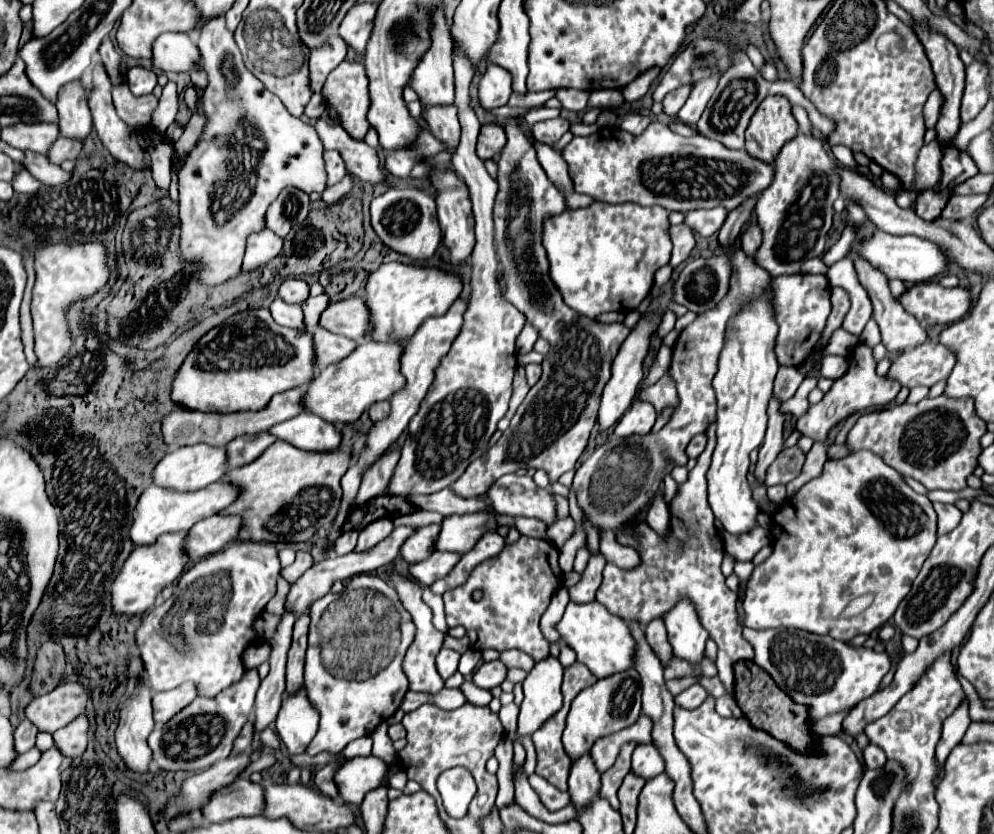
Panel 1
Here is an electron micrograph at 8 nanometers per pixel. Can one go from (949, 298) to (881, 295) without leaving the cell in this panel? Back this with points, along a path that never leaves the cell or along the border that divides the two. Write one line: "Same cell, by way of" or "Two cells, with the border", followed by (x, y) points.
Two cells, with the border (898, 298), (900, 304), (903, 304), (903, 307), (907, 310), (907, 313), (910, 313), (912, 316), (915, 316), (916, 320), (919, 320), (925, 326)

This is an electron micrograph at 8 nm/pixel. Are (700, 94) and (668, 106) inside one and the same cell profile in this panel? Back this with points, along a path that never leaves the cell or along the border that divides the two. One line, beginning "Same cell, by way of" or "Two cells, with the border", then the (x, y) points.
Two cells, with the border (676, 119), (677, 113), (679, 113), (679, 111), (683, 108), (683, 105), (685, 105), (687, 99), (689, 98), (689, 95), (691, 94), (692, 86)

